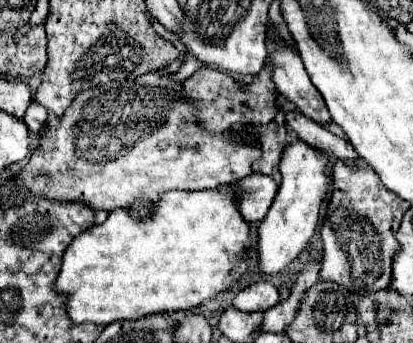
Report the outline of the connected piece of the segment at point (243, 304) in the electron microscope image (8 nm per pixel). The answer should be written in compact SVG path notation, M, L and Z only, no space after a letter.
M259 281L241 289L233 297L233 307L239 311L265 311L279 303L279 291L271 281Z

